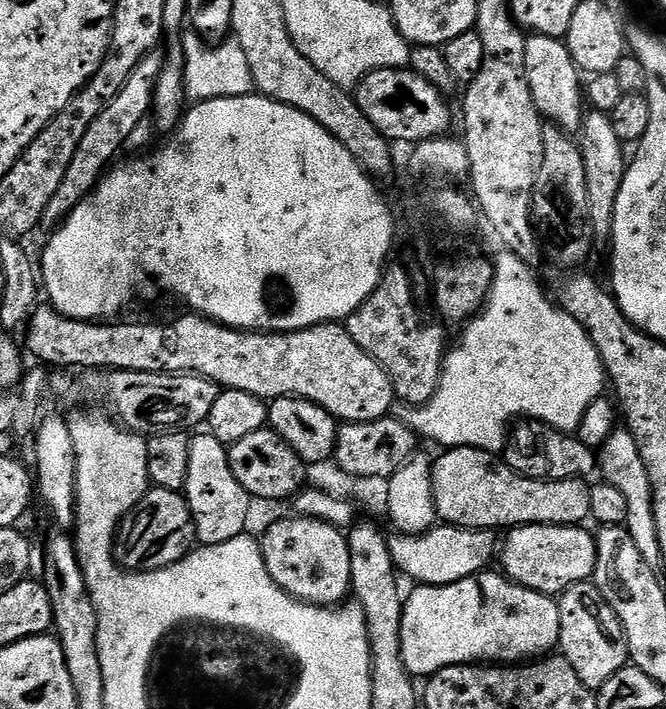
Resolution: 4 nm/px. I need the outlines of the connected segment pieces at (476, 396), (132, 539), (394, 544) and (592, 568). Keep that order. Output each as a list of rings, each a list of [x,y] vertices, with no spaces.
[[[503,250],[497,251],[497,256],[494,256],[494,263],[492,265],[492,269],[494,270],[494,282],[492,283],[492,289],[490,290],[490,294],[486,298],[486,302],[484,303],[483,308],[480,309],[479,312],[476,313],[475,316],[471,317],[467,321],[468,325],[464,328],[464,333],[460,336],[460,341],[456,344],[456,349],[449,351],[447,355],[444,357],[444,366],[440,369],[440,385],[438,386],[438,390],[425,404],[417,404],[415,406],[411,404],[406,404],[403,402],[396,402],[392,405],[392,411],[390,413],[391,419],[397,420],[398,422],[402,422],[405,426],[407,426],[410,431],[416,433],[417,437],[423,438],[424,436],[428,440],[433,440],[436,444],[441,444],[439,447],[441,449],[447,450],[450,448],[477,448],[478,450],[482,450],[483,452],[490,452],[493,454],[500,454],[503,453],[504,446],[508,442],[508,433],[510,431],[510,425],[515,421],[517,418],[527,418],[530,420],[540,420],[544,424],[550,425],[552,428],[555,428],[558,432],[563,432],[565,434],[572,434],[575,433],[576,427],[580,425],[582,422],[582,414],[586,414],[586,410],[590,410],[590,402],[594,402],[600,396],[605,395],[606,389],[604,389],[604,384],[606,388],[606,373],[604,370],[604,364],[600,360],[600,355],[598,354],[598,350],[594,346],[594,342],[590,338],[590,334],[586,334],[586,330],[581,326],[578,322],[574,322],[574,318],[570,318],[570,314],[566,314],[564,309],[557,306],[553,301],[550,299],[549,293],[548,296],[544,293],[544,288],[542,285],[536,281],[536,276],[532,271],[534,271],[533,265],[527,264],[526,262],[522,262],[522,258],[518,258],[514,254],[510,254],[509,252],[505,252]]]
[[[152,486],[116,529],[114,559],[130,572],[153,572],[184,559],[193,544],[192,511],[188,501],[174,490]]]
[[[440,522],[415,538],[404,534],[393,535],[388,546],[397,569],[416,580],[412,582],[417,585],[446,586],[485,571],[498,552],[496,536],[495,531],[487,528],[459,528],[457,524]]]
[[[521,524],[520,527],[511,529],[511,531],[505,535],[508,536],[505,540],[503,537],[502,547],[498,552],[498,564],[499,560],[501,564],[499,567],[502,569],[503,575],[514,581],[515,584],[521,584],[530,590],[541,592],[542,594],[546,594],[553,598],[559,597],[560,593],[565,592],[572,584],[582,584],[591,581],[596,575],[596,538],[591,531],[588,533],[586,529],[587,527],[584,526],[573,526],[570,524]]]

